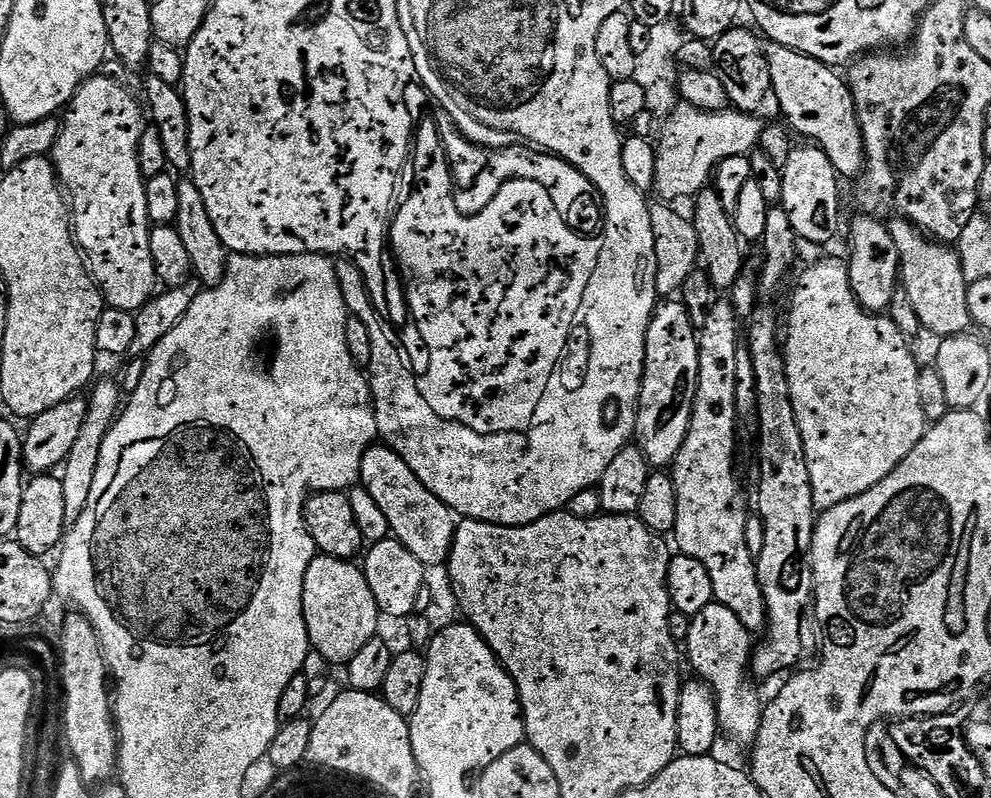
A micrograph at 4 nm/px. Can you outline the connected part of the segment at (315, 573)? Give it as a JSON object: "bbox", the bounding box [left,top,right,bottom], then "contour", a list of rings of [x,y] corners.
{"bbox":[302,555,381,665],"contour":[[[316,555],[306,570],[302,606],[311,651],[322,654],[329,665],[347,665],[354,654],[366,646],[366,642],[377,639],[381,610],[374,602],[374,594],[370,594],[363,567],[357,566],[353,561]]]}

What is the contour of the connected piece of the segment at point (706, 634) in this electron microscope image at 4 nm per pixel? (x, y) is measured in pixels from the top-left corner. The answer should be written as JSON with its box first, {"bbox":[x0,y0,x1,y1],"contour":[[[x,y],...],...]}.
{"bbox":[686,602,765,746],"contour":[[[713,602],[706,606],[706,610],[692,617],[690,634],[686,641],[687,663],[688,660],[692,663],[692,668],[696,671],[693,673],[706,681],[716,696],[723,735],[733,736],[738,743],[745,746],[755,744],[765,710],[762,700],[760,704],[760,692],[751,684],[753,681],[750,679],[754,651],[752,640],[753,633],[748,632],[746,626],[742,626],[734,610]]]}

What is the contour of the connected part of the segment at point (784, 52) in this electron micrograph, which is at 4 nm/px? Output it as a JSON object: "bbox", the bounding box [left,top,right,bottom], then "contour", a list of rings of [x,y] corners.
{"bbox":[766,43,864,177],"contour":[[[769,43],[766,48],[768,65],[770,66],[770,78],[772,79],[772,96],[780,103],[780,112],[789,128],[797,137],[805,136],[805,141],[811,142],[820,148],[830,158],[837,177],[859,177],[864,171],[864,139],[860,129],[860,118],[856,113],[856,103],[852,92],[848,89],[848,81],[840,76],[835,67],[823,64],[820,60],[810,58],[798,50],[790,50],[781,44]]]}

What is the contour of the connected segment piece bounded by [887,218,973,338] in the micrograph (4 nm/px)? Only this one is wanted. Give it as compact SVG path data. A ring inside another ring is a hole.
M892 218L887 221L887 226L894 238L894 246L898 246L902 287L906 294L910 294L921 329L925 333L933 332L936 338L965 335L973 327L973 322L966 302L970 281L964 276L959 251L933 240L909 220Z

